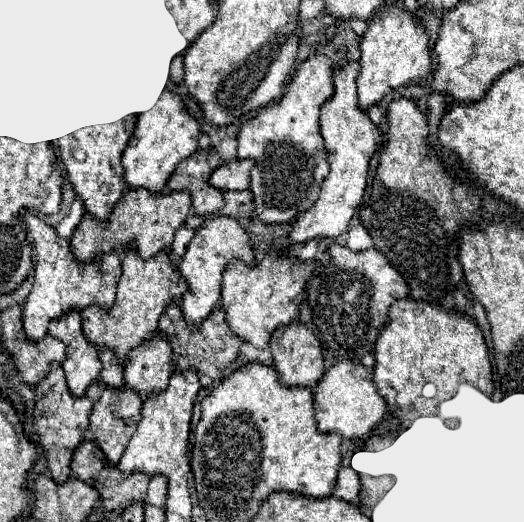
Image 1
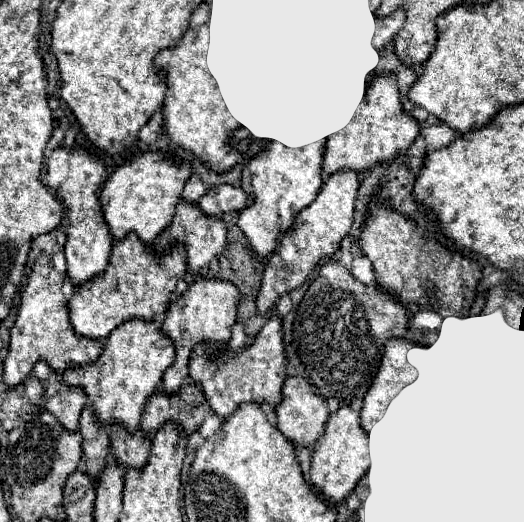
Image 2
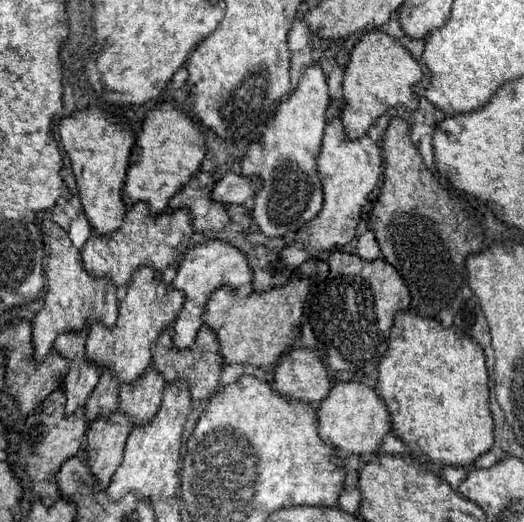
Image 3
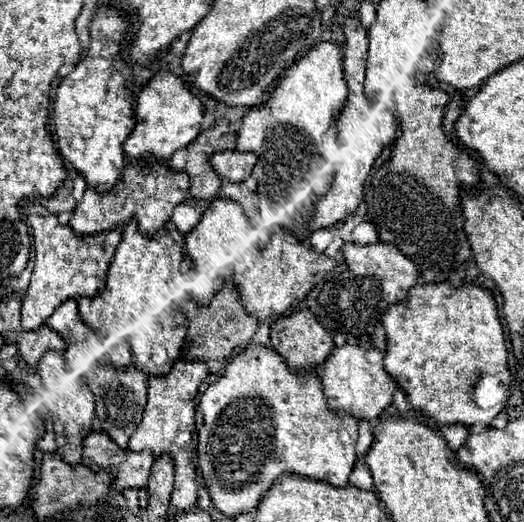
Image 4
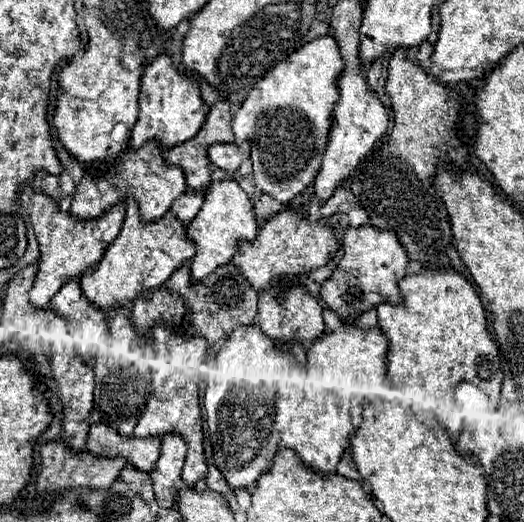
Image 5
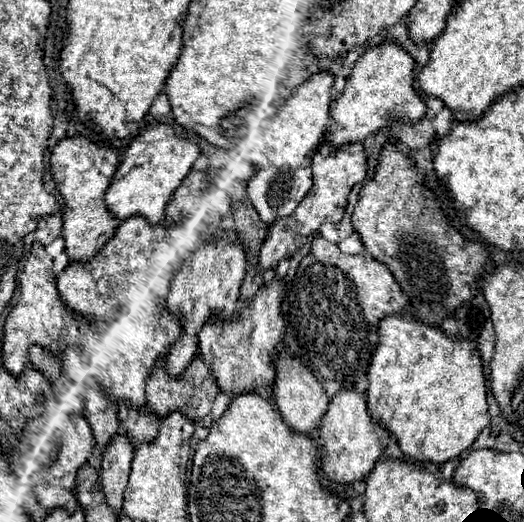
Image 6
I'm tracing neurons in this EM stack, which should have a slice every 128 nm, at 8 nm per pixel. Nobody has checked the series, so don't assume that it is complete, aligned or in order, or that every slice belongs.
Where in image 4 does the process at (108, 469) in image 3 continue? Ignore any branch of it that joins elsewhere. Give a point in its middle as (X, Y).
(120, 394)

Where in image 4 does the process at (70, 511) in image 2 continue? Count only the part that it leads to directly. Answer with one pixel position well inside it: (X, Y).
(129, 470)

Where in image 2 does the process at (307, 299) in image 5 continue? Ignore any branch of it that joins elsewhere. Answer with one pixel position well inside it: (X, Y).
(301, 417)

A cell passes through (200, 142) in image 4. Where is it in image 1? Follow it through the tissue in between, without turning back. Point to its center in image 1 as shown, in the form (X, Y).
(193, 175)

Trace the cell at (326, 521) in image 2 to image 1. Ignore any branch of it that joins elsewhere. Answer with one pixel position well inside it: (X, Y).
(256, 437)

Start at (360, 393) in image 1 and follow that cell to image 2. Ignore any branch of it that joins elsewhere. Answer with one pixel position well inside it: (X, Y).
(340, 459)

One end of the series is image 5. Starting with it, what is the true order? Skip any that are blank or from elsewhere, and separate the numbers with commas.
5, 4, 1, 3, 6, 2

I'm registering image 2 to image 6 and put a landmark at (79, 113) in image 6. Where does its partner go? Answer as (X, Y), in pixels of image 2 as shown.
(80, 102)

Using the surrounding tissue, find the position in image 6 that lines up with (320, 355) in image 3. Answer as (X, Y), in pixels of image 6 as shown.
(305, 341)

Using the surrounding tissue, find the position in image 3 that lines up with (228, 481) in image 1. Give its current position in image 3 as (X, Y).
(224, 480)

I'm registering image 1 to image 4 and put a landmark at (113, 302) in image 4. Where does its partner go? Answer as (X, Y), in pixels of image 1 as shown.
(117, 297)

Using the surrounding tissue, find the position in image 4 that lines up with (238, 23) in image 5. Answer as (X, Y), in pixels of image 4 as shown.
(248, 19)

